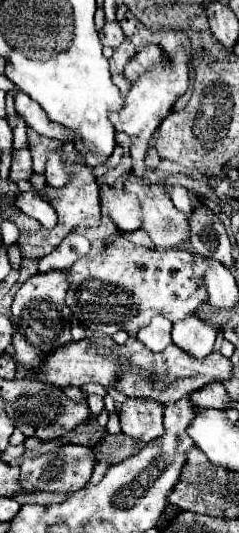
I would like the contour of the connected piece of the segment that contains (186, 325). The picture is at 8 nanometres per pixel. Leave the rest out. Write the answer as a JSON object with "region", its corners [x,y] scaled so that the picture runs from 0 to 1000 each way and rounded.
{"region":[[[799,589],[782,600],[749,600],[724,612],[724,645],[799,664],[808,672],[858,672],[891,660],[908,619]]]}

